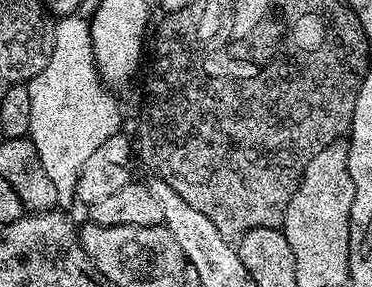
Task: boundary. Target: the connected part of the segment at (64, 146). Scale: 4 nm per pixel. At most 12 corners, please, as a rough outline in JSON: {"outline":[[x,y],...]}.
{"outline":[[54,23],[29,83],[30,140],[59,202],[120,133],[88,23]]}

